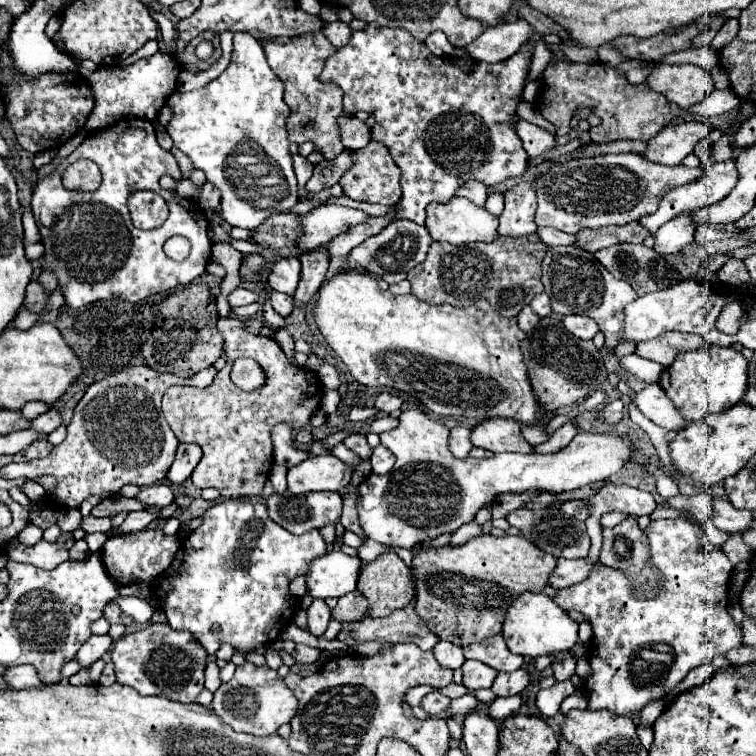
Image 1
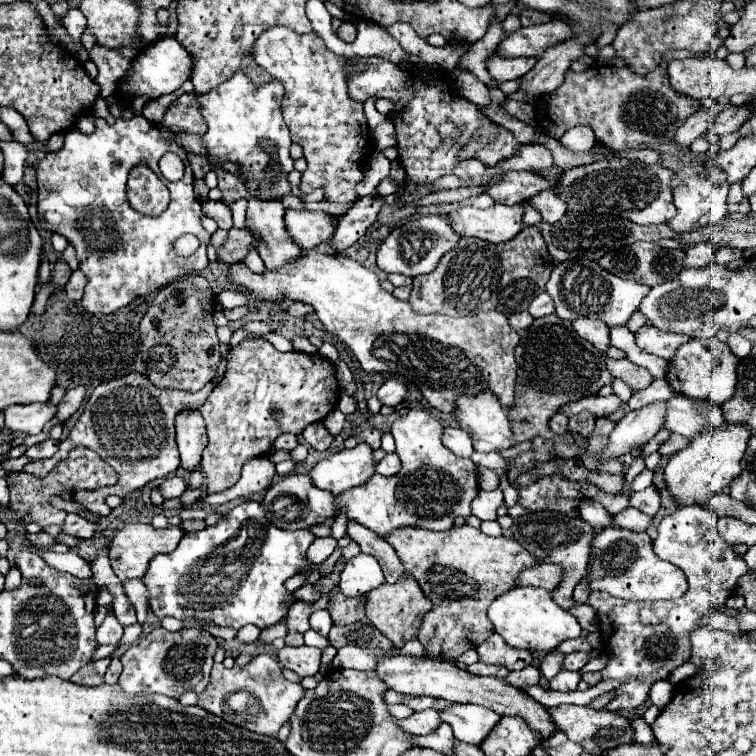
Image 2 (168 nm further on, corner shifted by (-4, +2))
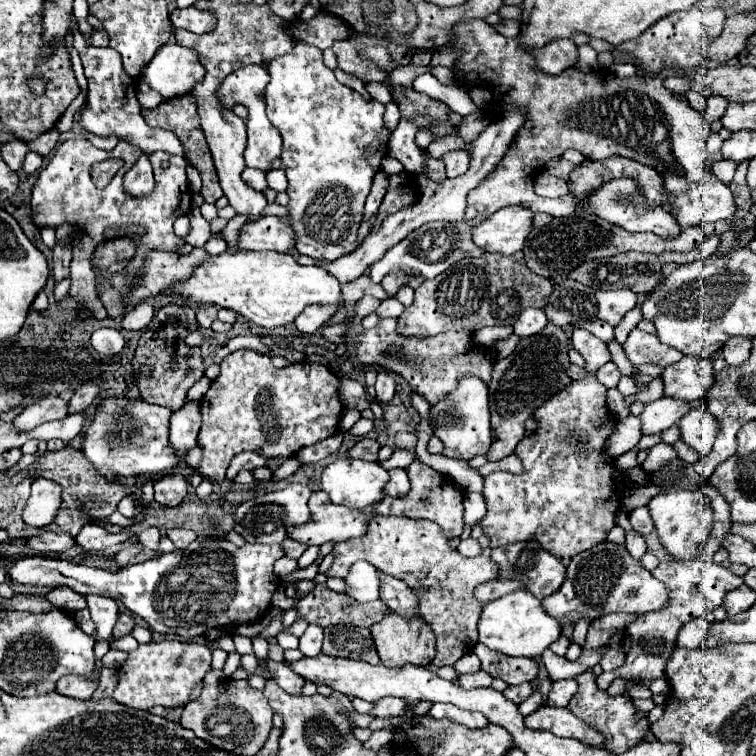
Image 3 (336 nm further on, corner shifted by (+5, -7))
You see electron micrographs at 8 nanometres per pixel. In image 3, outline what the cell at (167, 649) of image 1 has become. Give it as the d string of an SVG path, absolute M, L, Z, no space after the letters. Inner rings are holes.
M161 640L139 644L137 650L129 654L125 664L119 668L119 682L113 692L113 700L127 704L137 710L149 710L157 704L161 706L185 706L197 684L211 668L211 648L197 642L177 642Z

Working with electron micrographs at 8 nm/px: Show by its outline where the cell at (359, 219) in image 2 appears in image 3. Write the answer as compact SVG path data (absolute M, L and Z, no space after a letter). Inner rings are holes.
M377 172L375 178L373 178L373 186L371 186L371 192L367 196L367 202L365 202L365 212L363 212L363 220L371 218L377 214L379 206L381 206L381 200L385 196L385 190L387 190L387 174L385 172Z

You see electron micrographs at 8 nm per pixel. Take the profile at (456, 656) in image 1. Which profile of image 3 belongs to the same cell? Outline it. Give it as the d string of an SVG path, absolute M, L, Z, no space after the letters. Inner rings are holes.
M469 652L469 654L465 654L453 668L455 668L459 674L469 674L469 672L477 672L479 666L481 666L479 658L477 658L473 652Z

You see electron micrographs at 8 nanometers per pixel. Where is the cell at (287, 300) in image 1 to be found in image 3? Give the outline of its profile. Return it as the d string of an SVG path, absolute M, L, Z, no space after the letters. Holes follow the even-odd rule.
M307 306L297 318L295 318L295 328L303 334L313 334L319 326L323 326L331 316L335 314L335 308L325 308L325 306Z

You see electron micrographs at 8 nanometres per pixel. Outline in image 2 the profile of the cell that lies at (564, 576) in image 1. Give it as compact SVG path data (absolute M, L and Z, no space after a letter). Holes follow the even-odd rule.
M538 563L534 567L524 569L516 577L516 583L518 585L534 585L534 587L542 587L546 591L552 591L554 587L558 587L558 583L562 579L562 573L564 571L560 571L560 567L546 565L546 563Z

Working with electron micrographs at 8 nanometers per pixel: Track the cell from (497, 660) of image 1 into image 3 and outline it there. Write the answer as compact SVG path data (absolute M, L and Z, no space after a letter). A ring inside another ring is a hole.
M477 644L473 652L481 660L481 670L493 678L505 680L507 684L531 682L537 676L537 662L531 658L511 658L487 648L485 644Z

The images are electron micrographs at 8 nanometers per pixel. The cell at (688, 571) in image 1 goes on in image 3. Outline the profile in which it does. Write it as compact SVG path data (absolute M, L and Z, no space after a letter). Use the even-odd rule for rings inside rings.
M717 488L711 490L711 508L713 508L713 528L711 528L709 538L703 544L699 544L699 556L689 558L689 560L679 560L679 558L671 556L671 560L661 560L659 566L653 570L653 576L663 580L667 584L667 588L671 590L669 606L665 606L663 610L657 610L657 612L641 614L641 616L637 616L635 622L627 624L627 634L631 636L631 650L627 652L625 664L621 668L603 672L599 678L596 678L597 686L601 690L607 690L615 678L623 678L627 682L635 682L635 680L649 682L655 678L663 678L667 660L671 658L671 652L677 646L675 642L677 642L679 628L693 618L705 618L707 612L713 612L719 604L723 604L723 598L727 592L731 592L743 584L743 576L733 574L725 566L713 564L713 554L721 548L723 536L729 534L729 524L731 524L729 504L717 492Z

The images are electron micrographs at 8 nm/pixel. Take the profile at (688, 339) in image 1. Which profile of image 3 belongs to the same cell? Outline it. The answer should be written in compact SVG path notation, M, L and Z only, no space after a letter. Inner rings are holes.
M633 328L627 342L623 344L623 352L627 354L627 358L639 366L639 364L657 364L657 366L667 366L667 364L675 364L681 360L681 352L675 350L673 346L663 344L655 334L647 334L641 332L639 328Z

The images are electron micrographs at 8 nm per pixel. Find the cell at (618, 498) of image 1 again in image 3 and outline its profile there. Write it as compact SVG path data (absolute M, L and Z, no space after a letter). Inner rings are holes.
M639 506L639 508L631 510L631 512L629 512L629 522L631 522L633 530L641 532L643 536L653 530L653 520L651 520L651 516L649 516L649 508L647 508L647 506Z

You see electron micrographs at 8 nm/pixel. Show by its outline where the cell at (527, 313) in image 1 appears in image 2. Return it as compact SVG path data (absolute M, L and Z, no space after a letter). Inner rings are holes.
M528 311L512 313L512 315L508 317L508 325L510 325L514 331L522 331L522 329L526 329L532 321L534 321L534 319L532 319L532 315L530 315Z

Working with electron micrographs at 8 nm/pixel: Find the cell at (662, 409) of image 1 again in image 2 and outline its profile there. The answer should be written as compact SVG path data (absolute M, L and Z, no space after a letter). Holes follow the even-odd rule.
M676 395L674 399L670 399L668 401L668 413L666 413L666 425L664 427L670 429L672 433L680 433L680 435L684 435L688 439L694 439L704 429L718 429L724 423L724 419L720 415L720 407L714 405L712 401L706 401L708 403L708 411L706 411L706 415L700 415L700 411L698 411L700 403L702 403L702 399L688 399L684 395Z

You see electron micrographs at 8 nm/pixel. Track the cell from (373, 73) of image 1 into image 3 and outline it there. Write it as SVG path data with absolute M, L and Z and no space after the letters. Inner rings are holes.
M423 150L423 156L425 156L425 176L431 178L433 182L443 182L447 178L443 160L441 158L431 158L427 150Z

